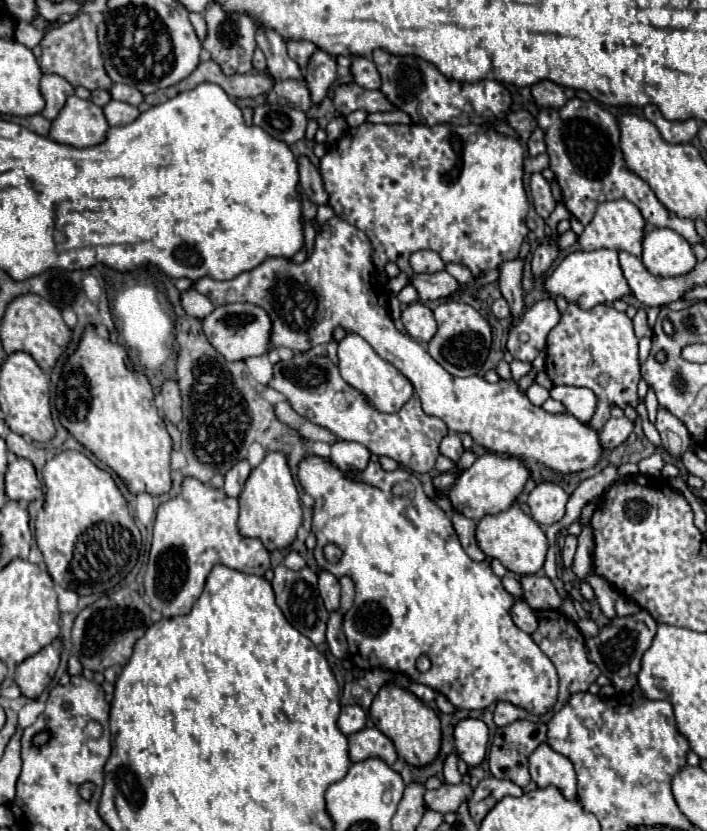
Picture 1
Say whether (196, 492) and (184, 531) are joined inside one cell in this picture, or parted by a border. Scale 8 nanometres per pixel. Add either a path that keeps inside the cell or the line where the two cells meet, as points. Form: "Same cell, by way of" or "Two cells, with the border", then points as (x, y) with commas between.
Same cell, by way of (190, 512)

